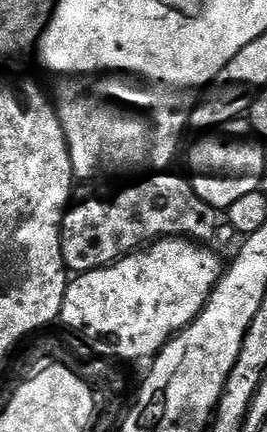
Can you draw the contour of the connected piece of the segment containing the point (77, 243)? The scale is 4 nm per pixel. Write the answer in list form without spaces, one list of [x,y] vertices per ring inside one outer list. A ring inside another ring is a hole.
[[[173,172],[154,173],[122,189],[82,188],[85,190],[72,198],[61,224],[61,250],[66,270],[76,275],[102,269],[166,237],[209,243],[217,233],[218,210],[199,199],[188,176],[180,177]]]

